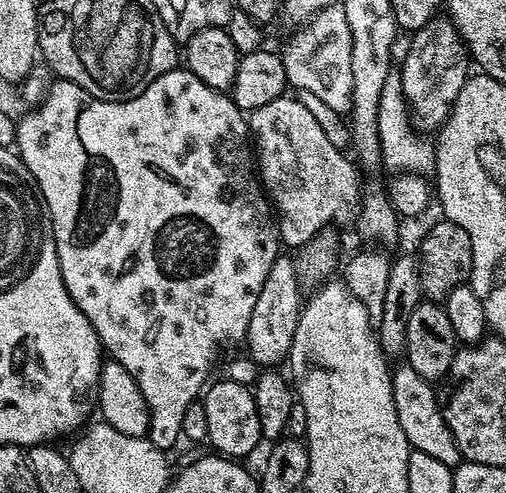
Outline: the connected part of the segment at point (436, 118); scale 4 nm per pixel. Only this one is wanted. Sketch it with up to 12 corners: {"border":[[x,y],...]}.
{"border":[[449,17],[413,31],[402,97],[419,127],[445,126],[472,73]]}

